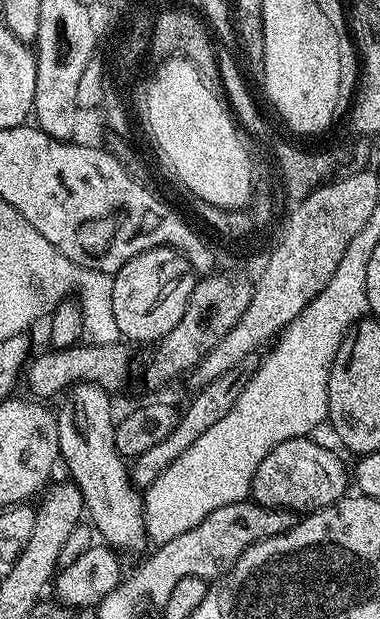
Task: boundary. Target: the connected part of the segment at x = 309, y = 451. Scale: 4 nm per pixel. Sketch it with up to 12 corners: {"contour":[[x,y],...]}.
{"contour":[[309,436],[259,462],[251,496],[294,514],[329,508],[351,476]]}

